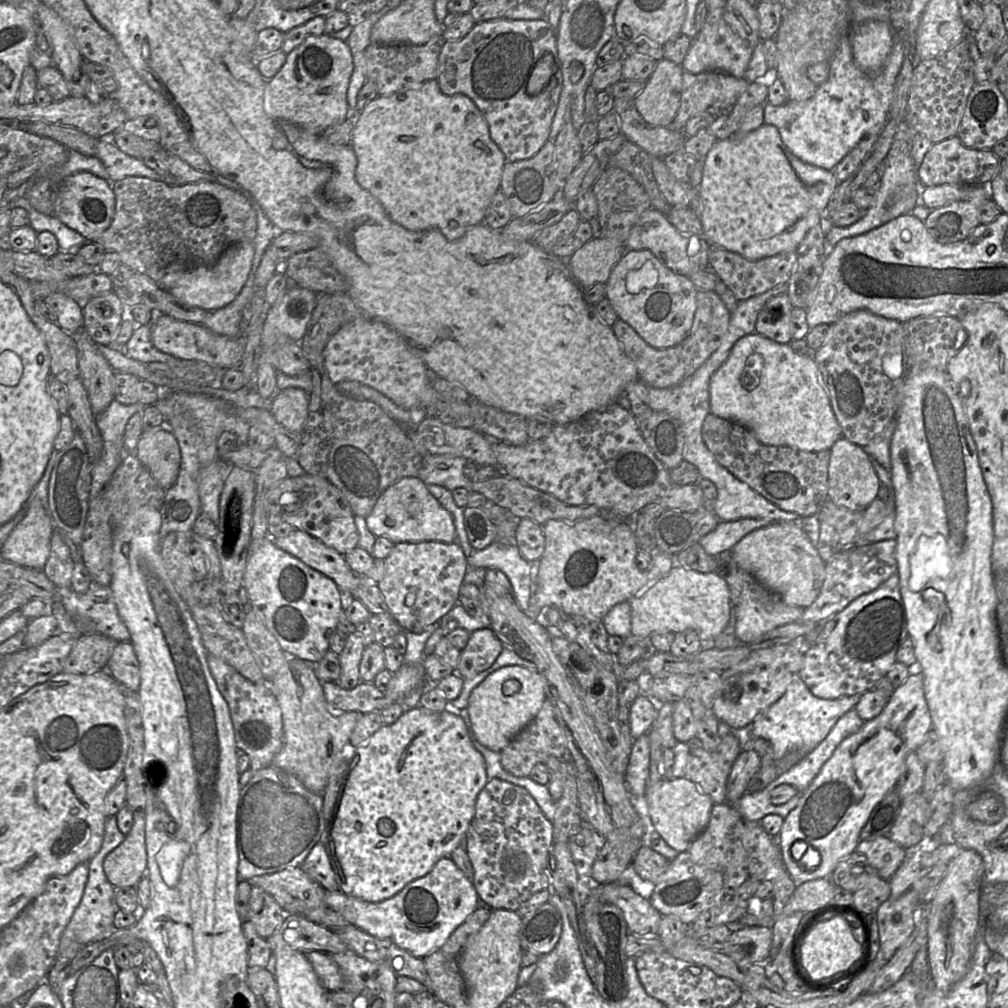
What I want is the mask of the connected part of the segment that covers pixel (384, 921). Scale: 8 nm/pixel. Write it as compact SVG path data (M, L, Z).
M450 857L437 861L432 870L425 876L408 883L401 891L380 902L368 902L346 895L342 891L326 891L324 904L342 915L346 921L368 934L389 939L398 947L408 951L417 958L424 958L441 948L452 932L460 926L481 904L477 891L470 877L462 872Z

